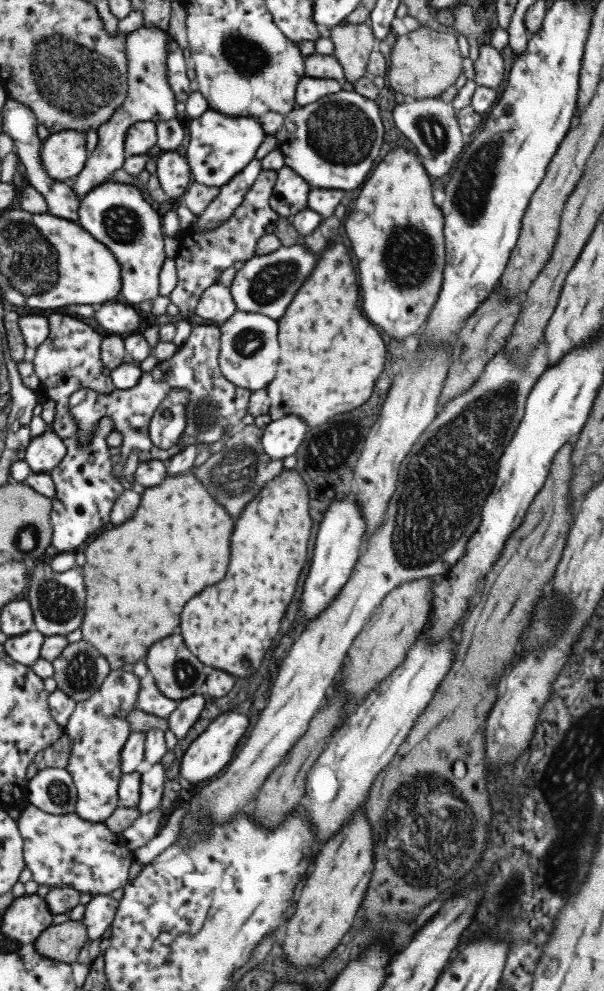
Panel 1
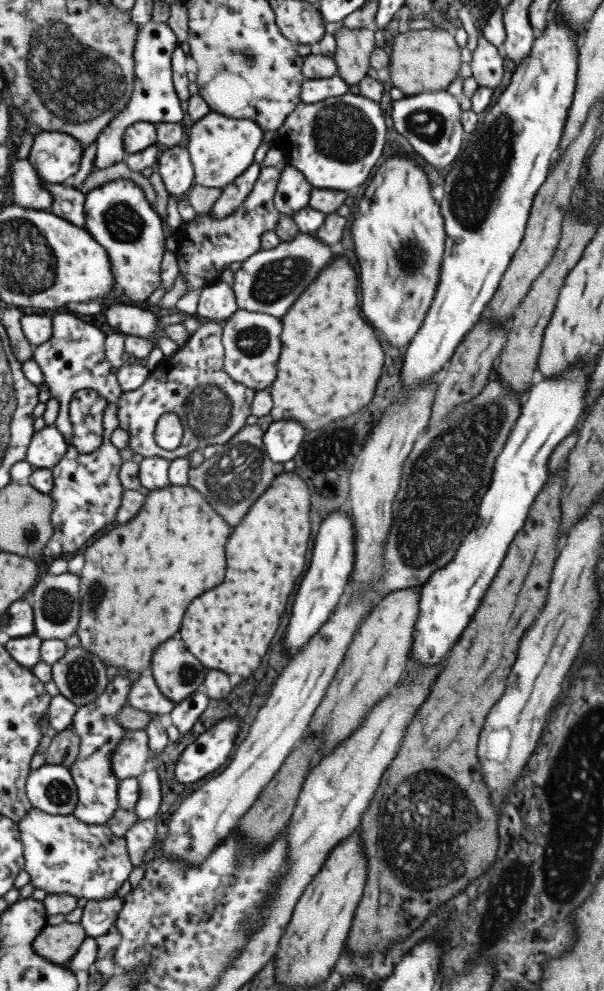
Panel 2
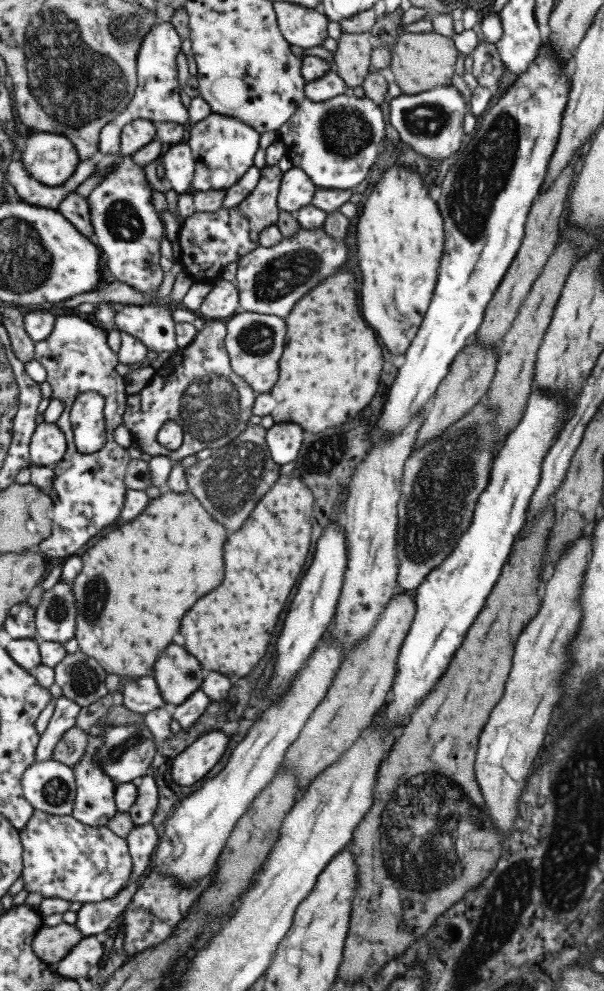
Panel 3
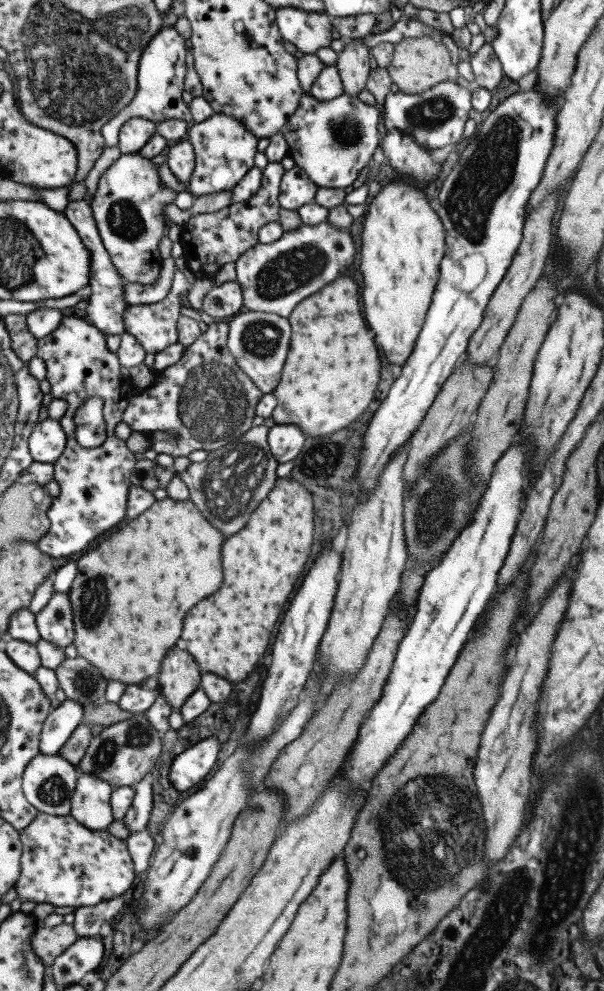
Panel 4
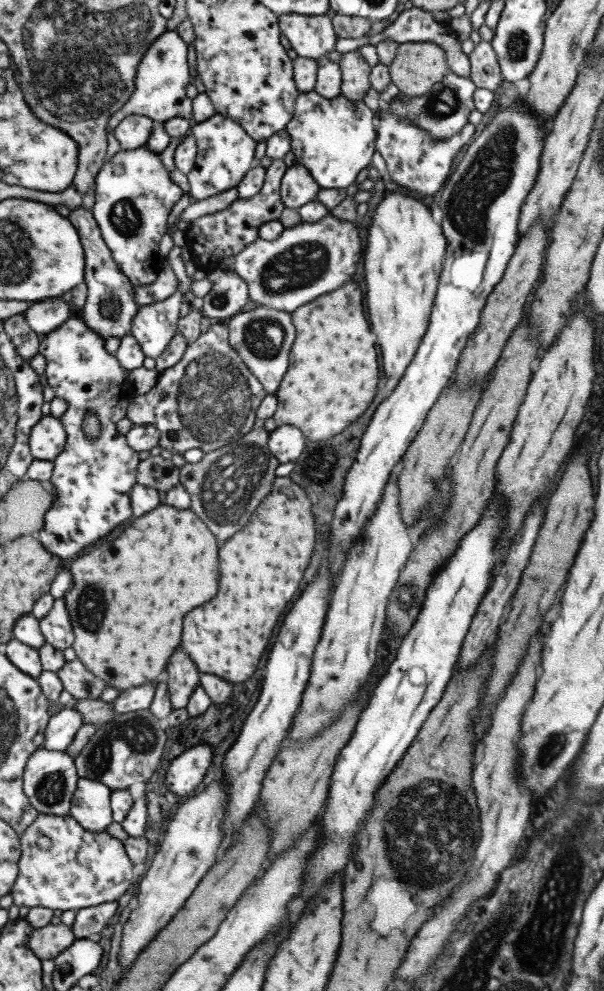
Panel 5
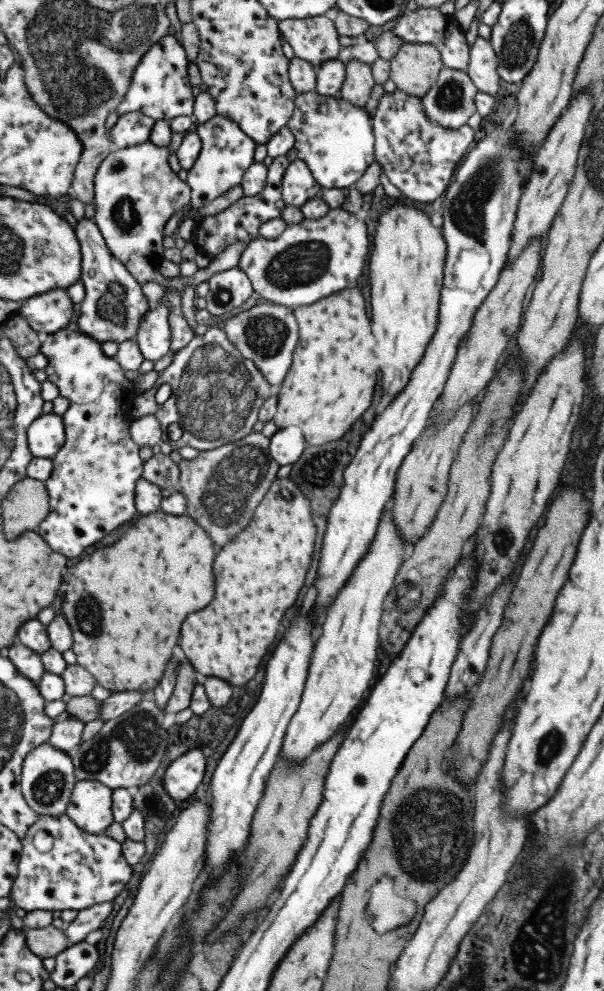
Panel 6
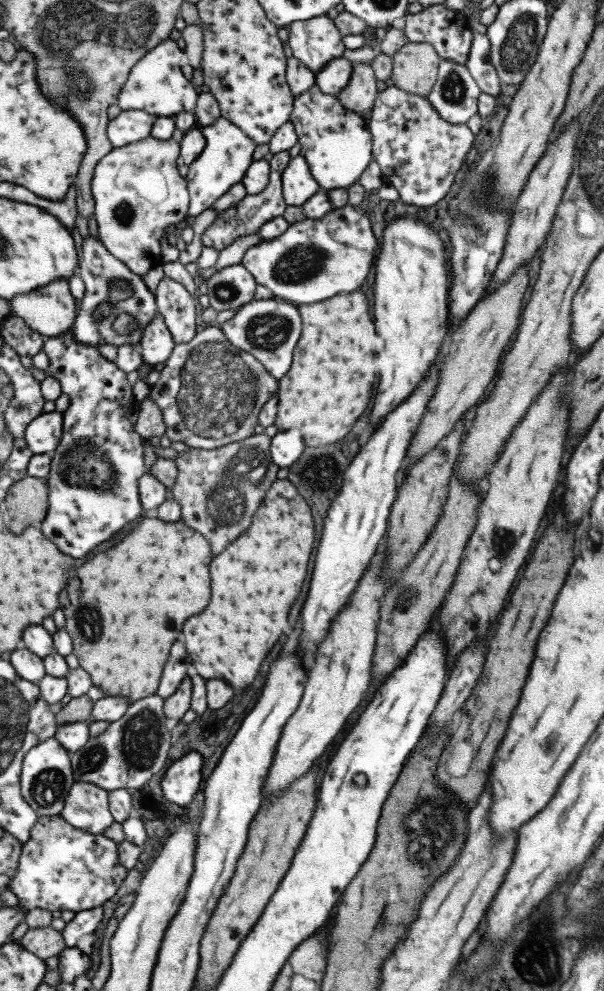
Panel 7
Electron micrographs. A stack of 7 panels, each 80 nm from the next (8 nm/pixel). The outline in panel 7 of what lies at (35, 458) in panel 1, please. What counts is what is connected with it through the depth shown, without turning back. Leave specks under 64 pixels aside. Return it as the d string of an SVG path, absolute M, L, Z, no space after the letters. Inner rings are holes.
M55 410L45 412L29 424L26 439L34 454L53 453L64 435L64 413Z

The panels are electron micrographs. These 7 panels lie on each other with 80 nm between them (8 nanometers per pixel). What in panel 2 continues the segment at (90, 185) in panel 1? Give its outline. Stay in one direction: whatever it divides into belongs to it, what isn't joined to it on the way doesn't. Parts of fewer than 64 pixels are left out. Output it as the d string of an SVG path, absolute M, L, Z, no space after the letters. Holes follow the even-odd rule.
M150 20L141 27L135 46L135 84L134 95L123 112L117 115L106 130L96 140L97 151L94 159L95 171L105 169L127 157L123 148L123 134L136 122L181 122L185 118L185 110L174 85L173 56L181 42L177 34L167 22Z

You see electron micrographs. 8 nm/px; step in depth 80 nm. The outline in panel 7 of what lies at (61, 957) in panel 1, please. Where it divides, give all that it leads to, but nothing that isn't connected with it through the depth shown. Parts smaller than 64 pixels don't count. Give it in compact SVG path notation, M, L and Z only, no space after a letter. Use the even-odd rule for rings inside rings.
M50 925L45 928L29 928L19 941L26 949L30 949L43 960L51 956L59 957L68 947L62 931L55 930Z

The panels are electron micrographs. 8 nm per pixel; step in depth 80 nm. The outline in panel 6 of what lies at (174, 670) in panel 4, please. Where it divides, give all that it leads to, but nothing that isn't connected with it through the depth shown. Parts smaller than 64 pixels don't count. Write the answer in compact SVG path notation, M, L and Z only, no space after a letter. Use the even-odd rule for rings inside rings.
M187 660L179 664L177 678L173 696L165 710L169 714L190 708L195 687L202 680L199 673L193 670L191 662L187 662Z

